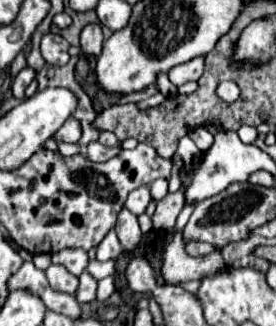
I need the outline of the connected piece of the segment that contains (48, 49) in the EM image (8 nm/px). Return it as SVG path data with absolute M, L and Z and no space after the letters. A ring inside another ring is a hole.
M47 33L41 41L41 55L49 65L65 65L69 61L69 43L55 33Z

